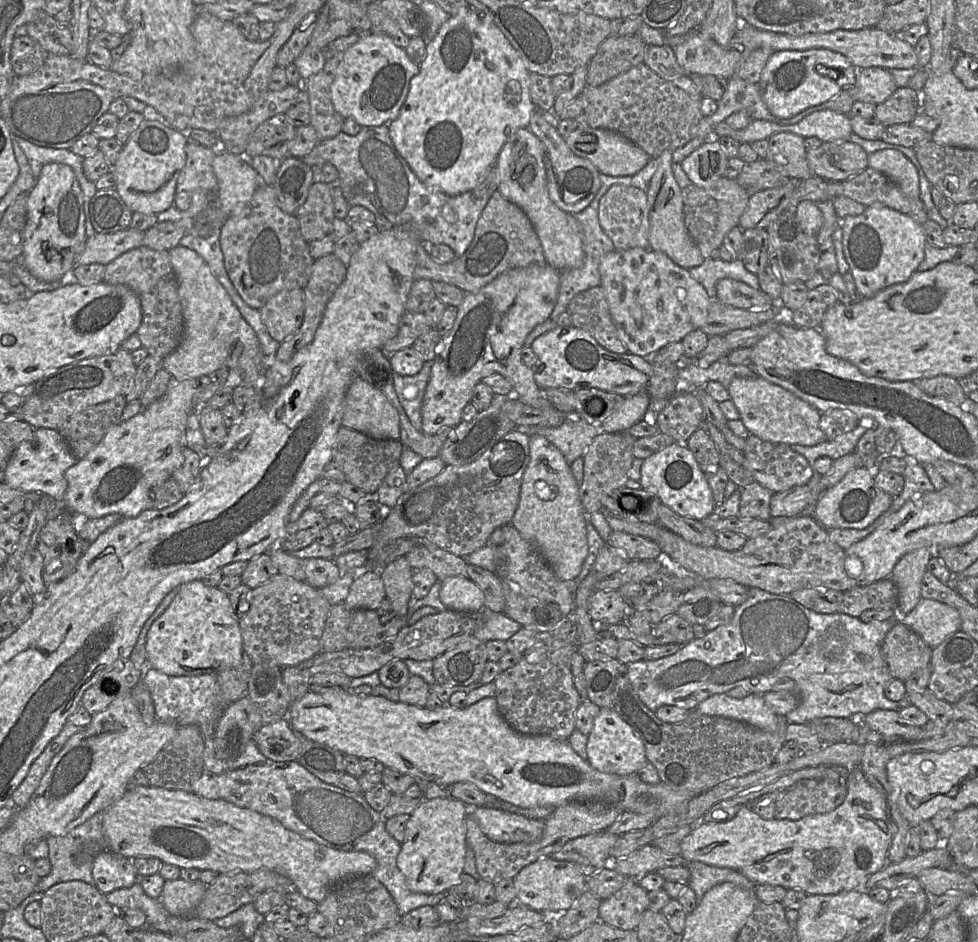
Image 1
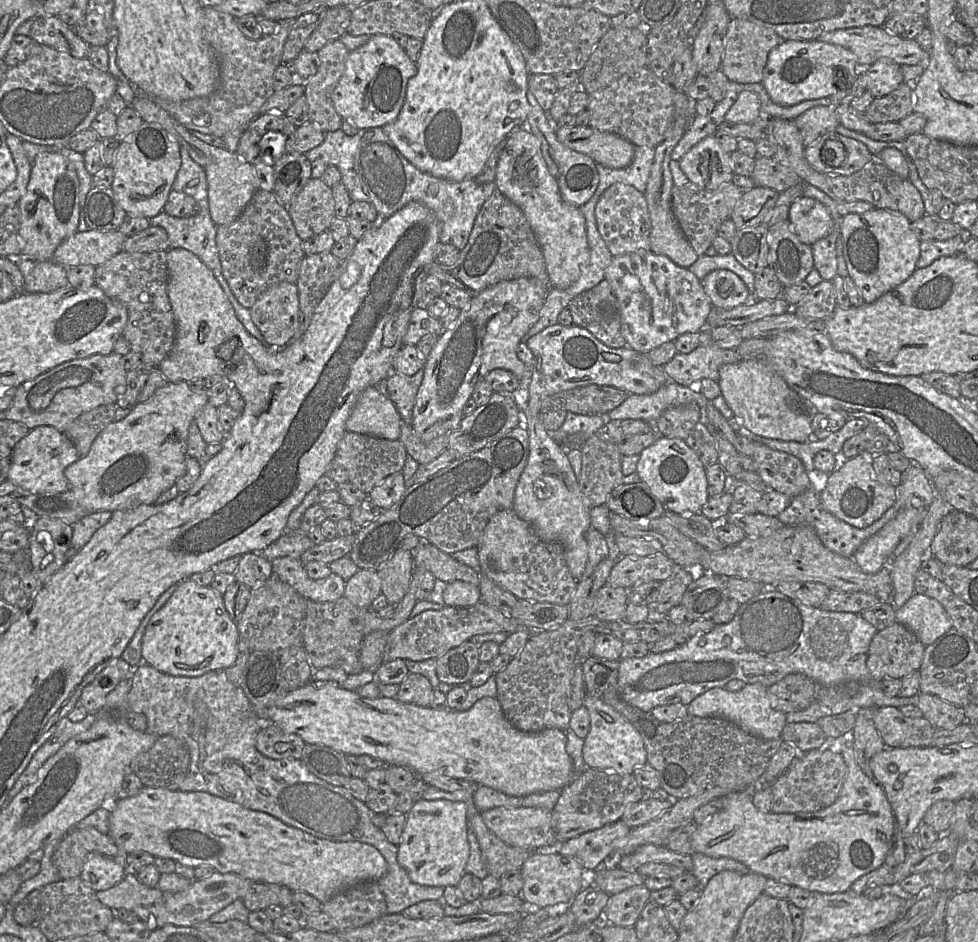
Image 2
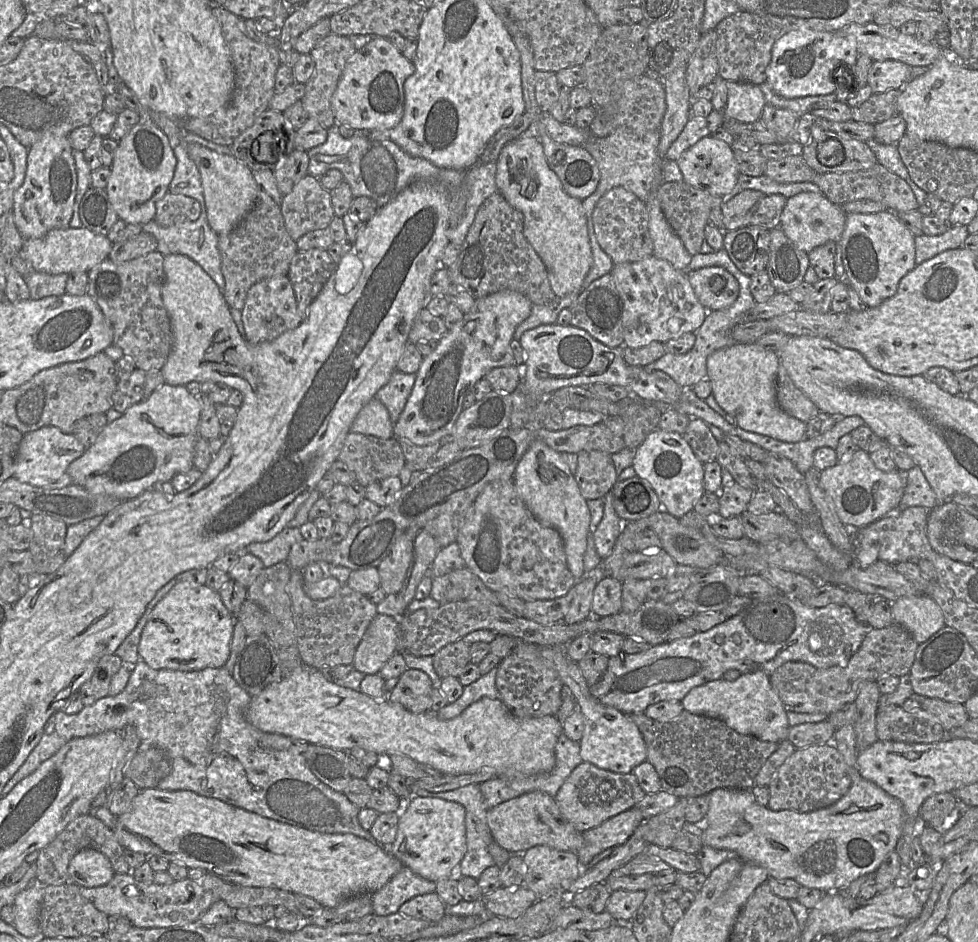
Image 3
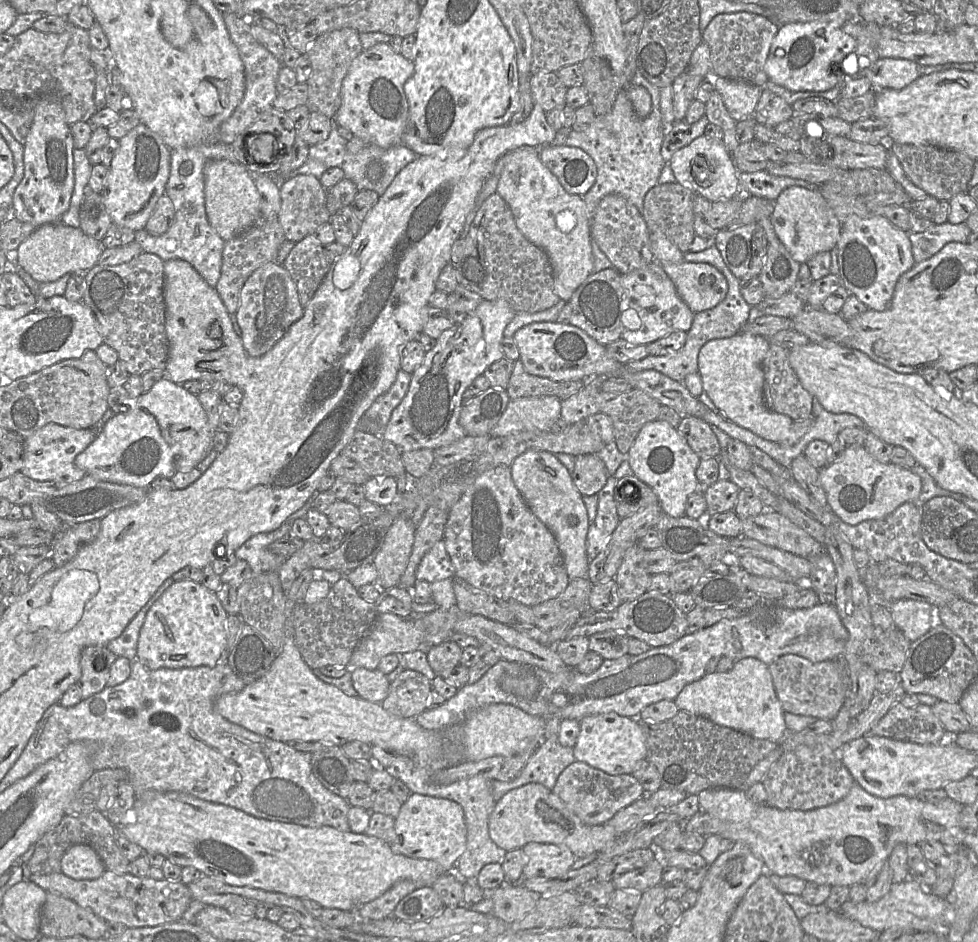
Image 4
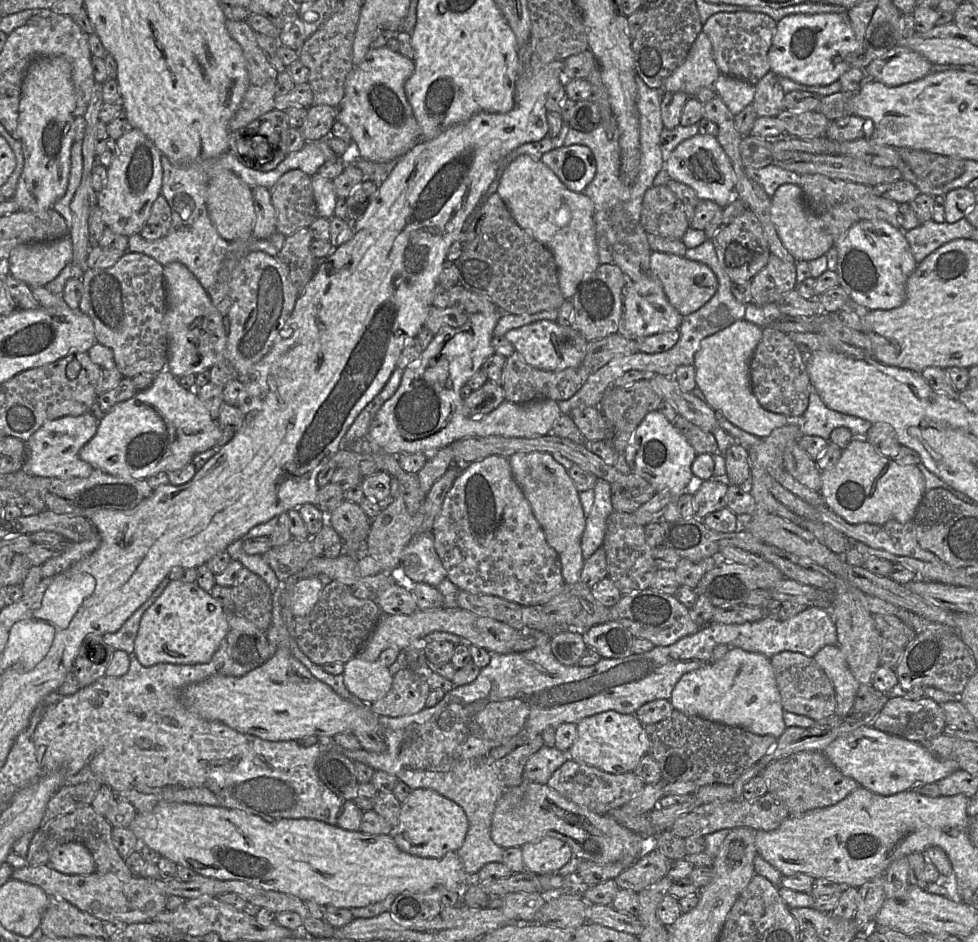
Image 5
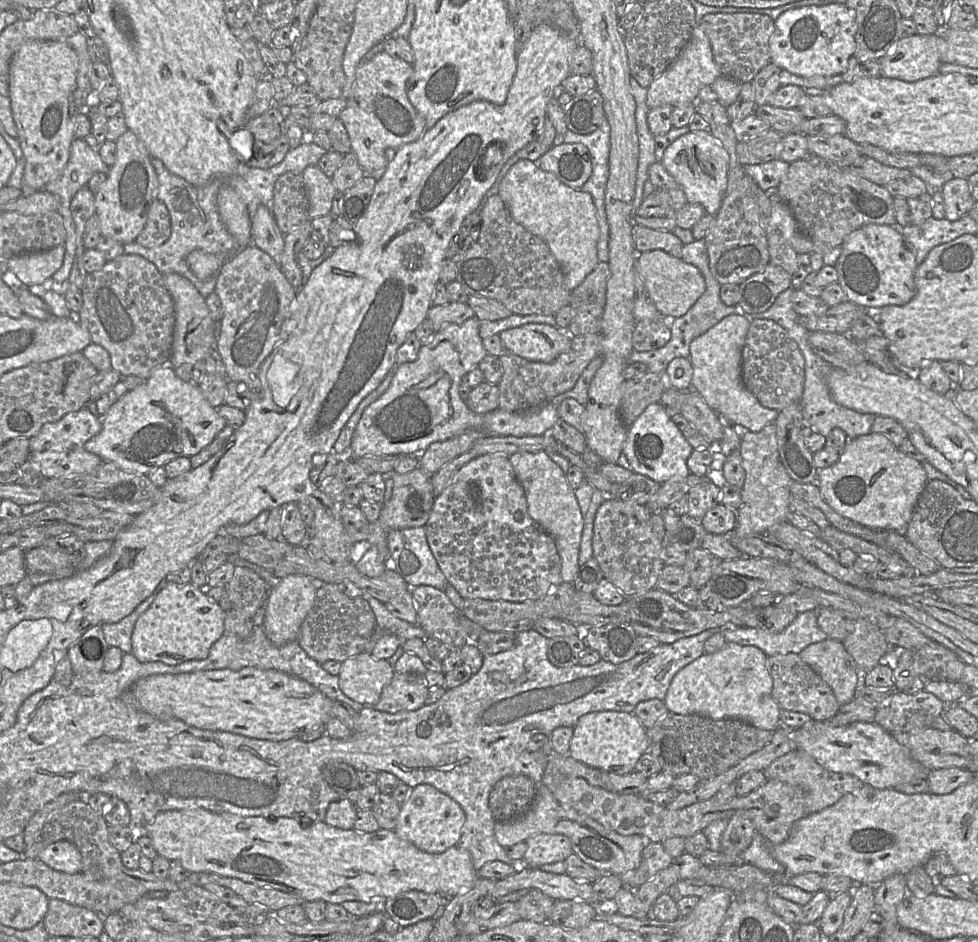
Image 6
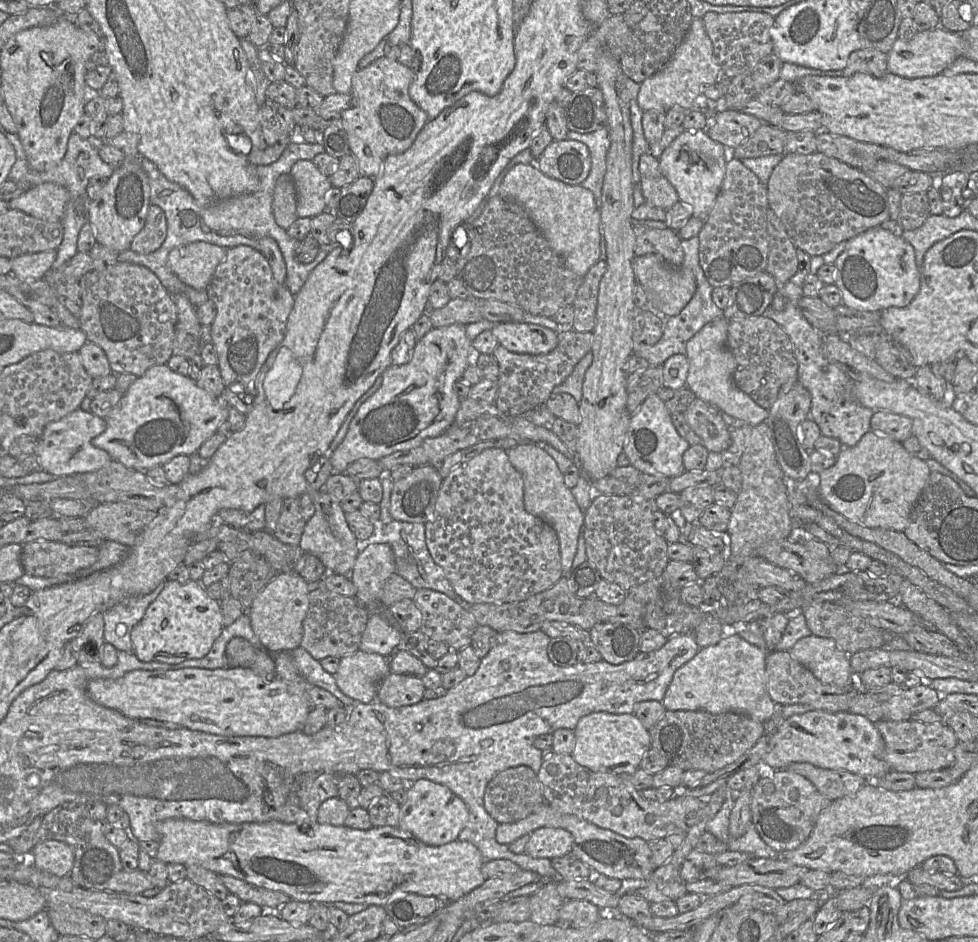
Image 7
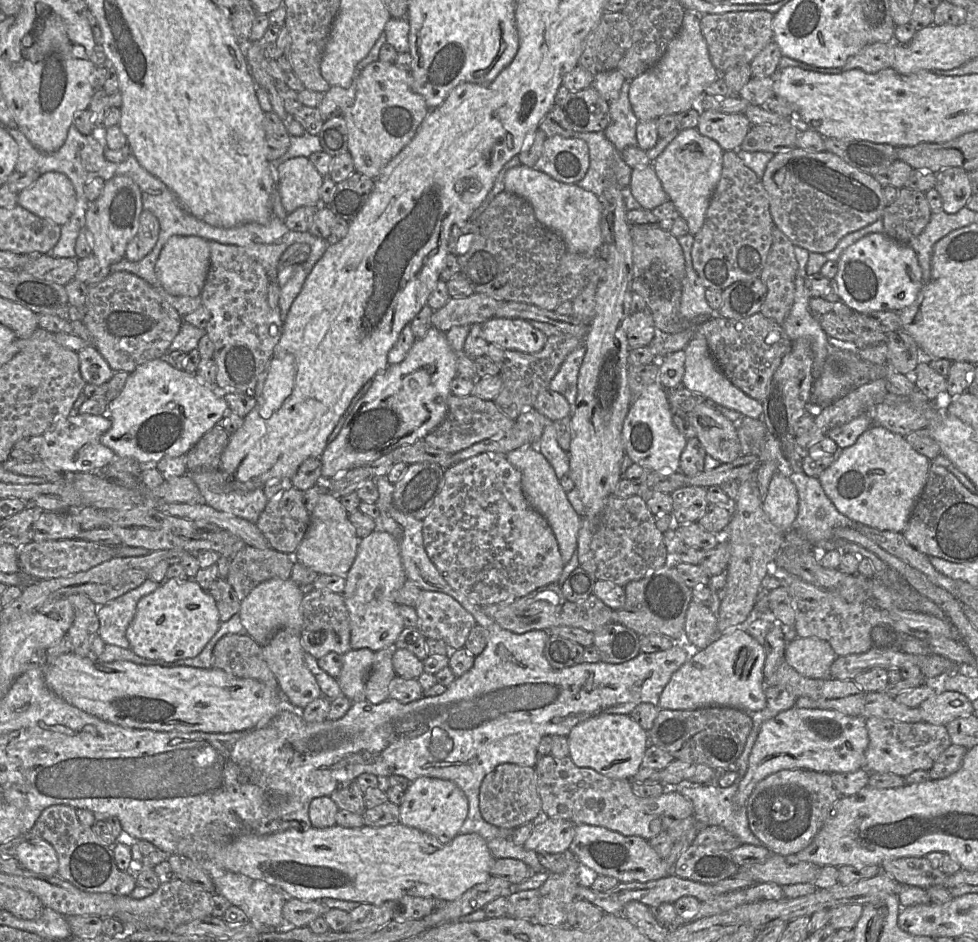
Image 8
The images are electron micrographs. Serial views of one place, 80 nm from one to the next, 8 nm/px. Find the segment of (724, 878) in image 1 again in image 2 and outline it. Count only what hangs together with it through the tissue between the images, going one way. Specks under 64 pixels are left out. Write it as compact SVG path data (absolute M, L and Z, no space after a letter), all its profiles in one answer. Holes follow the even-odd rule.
M694 852L692 854L693 869L691 873L698 881L698 889L700 892L706 887L709 880L717 873L729 870L740 874L750 873L751 870L743 863L728 857L714 858L705 854Z

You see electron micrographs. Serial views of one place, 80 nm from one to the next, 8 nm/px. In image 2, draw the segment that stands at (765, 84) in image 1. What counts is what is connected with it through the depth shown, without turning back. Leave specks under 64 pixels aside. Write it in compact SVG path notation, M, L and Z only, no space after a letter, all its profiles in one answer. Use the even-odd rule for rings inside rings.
M817 39L784 40L770 51L762 83L775 104L787 107L834 95L842 87L852 85L859 70L855 54L842 46Z

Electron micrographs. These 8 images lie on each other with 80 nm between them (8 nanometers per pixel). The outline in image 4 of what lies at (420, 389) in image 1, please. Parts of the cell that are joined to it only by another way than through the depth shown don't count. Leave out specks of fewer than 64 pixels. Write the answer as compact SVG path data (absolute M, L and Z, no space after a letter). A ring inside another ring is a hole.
M399 370L387 389L385 389L364 413L360 422L362 431L382 436L384 427L389 422L392 411L405 396L411 381L411 374Z

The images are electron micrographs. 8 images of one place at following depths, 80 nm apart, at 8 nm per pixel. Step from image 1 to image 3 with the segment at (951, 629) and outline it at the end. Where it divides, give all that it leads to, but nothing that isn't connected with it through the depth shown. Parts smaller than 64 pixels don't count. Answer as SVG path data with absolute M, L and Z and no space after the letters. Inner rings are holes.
M926 595L899 598L891 610L894 624L907 629L919 644L946 626L941 608Z

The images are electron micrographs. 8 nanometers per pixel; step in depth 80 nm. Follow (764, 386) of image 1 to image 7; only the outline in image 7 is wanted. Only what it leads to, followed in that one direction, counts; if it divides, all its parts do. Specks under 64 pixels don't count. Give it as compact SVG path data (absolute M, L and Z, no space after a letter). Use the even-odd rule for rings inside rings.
M725 317L706 324L687 343L686 357L689 361L689 372L686 386L697 398L710 406L716 406L730 416L756 426L765 422L769 411L759 406L747 393L740 390L733 379L736 359L727 346L729 320Z

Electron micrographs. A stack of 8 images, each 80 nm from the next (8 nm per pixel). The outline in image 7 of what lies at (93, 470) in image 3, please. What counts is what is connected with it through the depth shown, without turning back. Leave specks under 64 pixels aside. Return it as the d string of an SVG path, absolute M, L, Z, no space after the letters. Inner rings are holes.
M167 364L155 365L132 383L105 418L107 427L92 440L92 444L107 451L112 460L136 471L147 471L162 466L177 455L191 456L218 430L219 425L228 418L228 406L200 388L188 376L172 371Z

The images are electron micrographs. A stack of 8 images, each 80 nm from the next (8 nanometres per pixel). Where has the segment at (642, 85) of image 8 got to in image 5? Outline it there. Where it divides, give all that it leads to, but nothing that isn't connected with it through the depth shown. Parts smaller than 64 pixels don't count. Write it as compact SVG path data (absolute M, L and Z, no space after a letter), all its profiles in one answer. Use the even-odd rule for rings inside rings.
M702 31L683 64L664 81L661 90L663 93L684 92L695 97L700 88L713 85L720 74L714 60L711 41Z

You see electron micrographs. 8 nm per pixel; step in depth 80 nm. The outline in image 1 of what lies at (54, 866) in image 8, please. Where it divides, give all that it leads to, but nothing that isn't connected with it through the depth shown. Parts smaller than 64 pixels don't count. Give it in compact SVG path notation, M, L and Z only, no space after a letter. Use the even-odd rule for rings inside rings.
M105 850L93 857L92 864L94 886L102 894L129 888L138 881L131 858Z

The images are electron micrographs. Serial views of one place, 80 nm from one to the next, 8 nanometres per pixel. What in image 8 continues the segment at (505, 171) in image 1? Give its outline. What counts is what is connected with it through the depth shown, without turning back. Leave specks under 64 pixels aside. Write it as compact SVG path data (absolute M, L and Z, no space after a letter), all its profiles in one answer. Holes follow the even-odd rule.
M518 165L509 169L504 177L505 190L530 203L537 220L556 233L573 253L598 254L602 246L602 204L598 197L574 184L557 181L533 167Z

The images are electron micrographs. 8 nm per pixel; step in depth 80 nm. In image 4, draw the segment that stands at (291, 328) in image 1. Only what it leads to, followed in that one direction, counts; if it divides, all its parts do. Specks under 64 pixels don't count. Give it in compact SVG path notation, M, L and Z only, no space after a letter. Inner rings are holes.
M269 262L256 269L241 289L240 305L235 313L244 349L252 357L264 355L302 317L303 312L296 285L283 264Z

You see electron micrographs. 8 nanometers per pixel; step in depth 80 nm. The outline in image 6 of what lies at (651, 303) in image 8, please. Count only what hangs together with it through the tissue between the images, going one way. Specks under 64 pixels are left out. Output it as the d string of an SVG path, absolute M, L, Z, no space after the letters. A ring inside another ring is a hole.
M634 224L633 238L638 253L651 250L663 250L676 257L682 257L682 241L672 232L653 230Z

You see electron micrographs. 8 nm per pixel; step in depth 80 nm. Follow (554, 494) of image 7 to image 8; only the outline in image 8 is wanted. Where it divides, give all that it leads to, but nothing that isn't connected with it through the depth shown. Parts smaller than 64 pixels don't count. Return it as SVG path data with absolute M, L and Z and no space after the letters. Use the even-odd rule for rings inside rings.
M524 445L506 454L507 460L521 473L521 486L528 504L540 513L550 525L564 564L568 563L577 549L578 531L582 517L574 510L567 499L555 471L548 460L531 445Z

